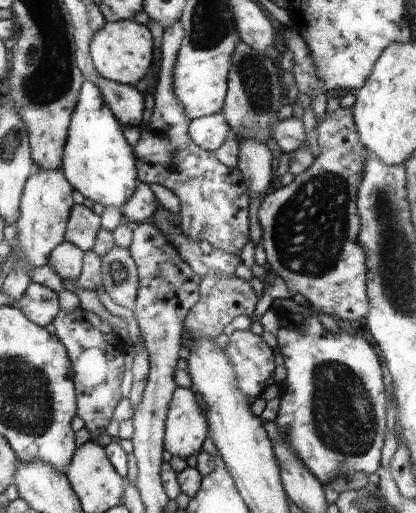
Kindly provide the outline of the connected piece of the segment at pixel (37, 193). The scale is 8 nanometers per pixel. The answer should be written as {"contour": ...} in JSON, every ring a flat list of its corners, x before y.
{"contour":[[35,169,26,181,20,203,20,216,16,222,17,245,22,257,30,267,35,268,50,264,52,252,65,241,69,216,72,214,74,202,73,185,69,183,61,169,47,171]]}

